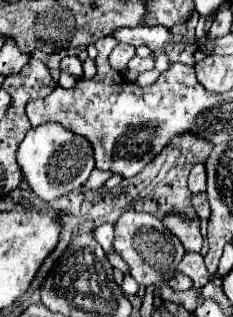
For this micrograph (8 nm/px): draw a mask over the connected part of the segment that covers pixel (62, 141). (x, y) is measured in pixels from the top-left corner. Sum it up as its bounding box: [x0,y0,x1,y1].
[16,123,94,203]

